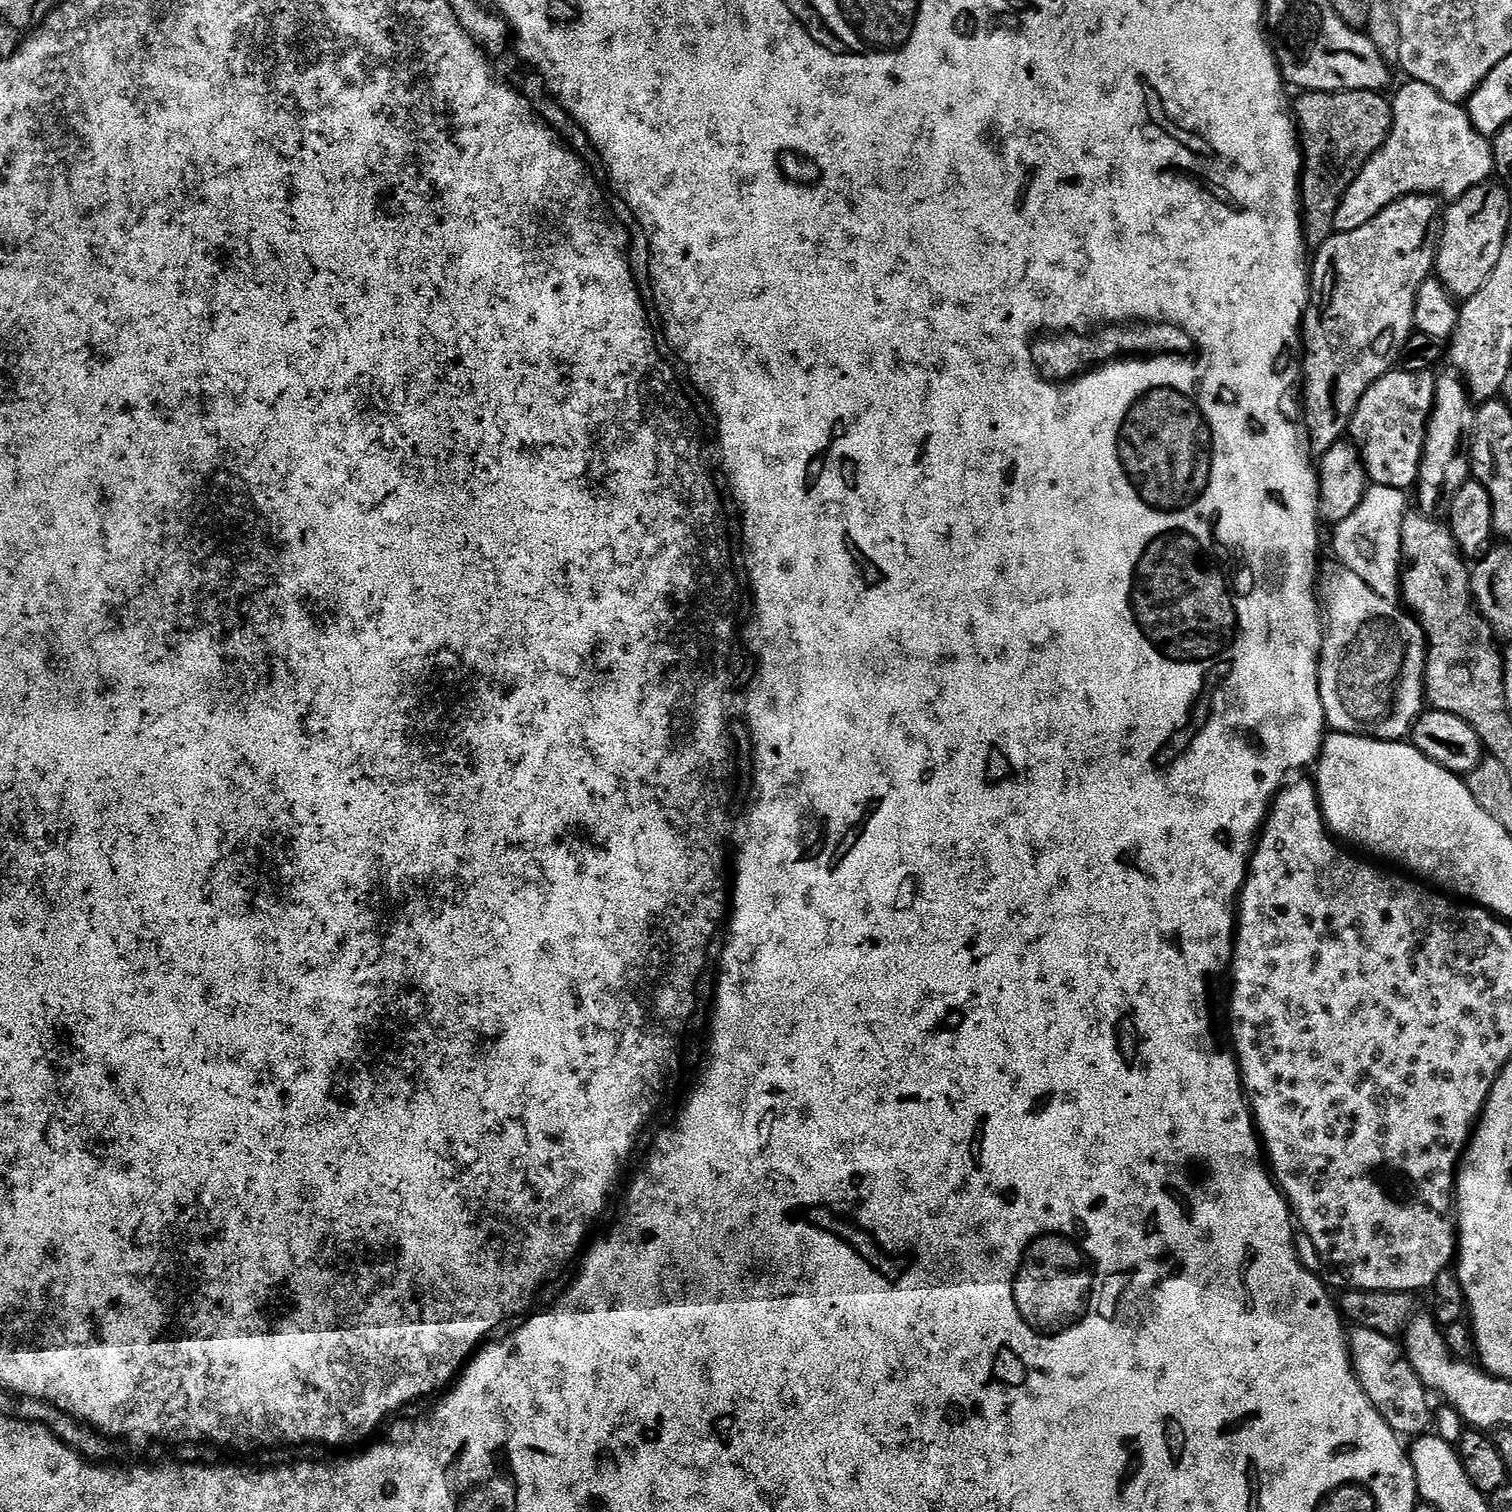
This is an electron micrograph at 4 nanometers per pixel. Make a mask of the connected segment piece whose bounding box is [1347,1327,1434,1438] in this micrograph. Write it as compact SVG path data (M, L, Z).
M1358 1327L1348 1332L1347 1338L1352 1368L1356 1371L1362 1390L1366 1390L1366 1398L1370 1398L1378 1414L1382 1414L1385 1422L1401 1437L1415 1438L1427 1433L1434 1420L1434 1408L1428 1405L1430 1393L1418 1374L1414 1374L1414 1366L1410 1366L1404 1357L1401 1345L1378 1330Z

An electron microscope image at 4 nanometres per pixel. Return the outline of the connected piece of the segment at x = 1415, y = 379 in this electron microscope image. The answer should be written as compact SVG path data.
M1393 370L1378 378L1378 382L1374 382L1374 386L1370 386L1366 394L1362 394L1362 402L1358 402L1358 410L1352 415L1350 436L1360 450L1360 460L1363 461L1366 474L1373 485L1381 484L1401 490L1411 489L1415 485L1420 477L1424 432L1432 419L1435 393L1436 376L1432 372Z

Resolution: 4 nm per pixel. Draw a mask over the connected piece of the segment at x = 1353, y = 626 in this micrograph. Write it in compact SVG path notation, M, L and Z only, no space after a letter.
M1339 562L1319 569L1318 599L1326 621L1324 645L1320 651L1320 697L1327 727L1334 732L1363 734L1378 740L1403 741L1416 719L1426 710L1424 675L1428 661L1428 639L1419 620L1397 601L1374 594L1354 570Z

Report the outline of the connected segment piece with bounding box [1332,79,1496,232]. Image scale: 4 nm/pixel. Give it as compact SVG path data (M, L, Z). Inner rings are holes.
M1409 79L1397 90L1392 101L1392 129L1386 142L1362 166L1358 178L1350 182L1338 210L1334 214L1333 229L1336 232L1358 230L1358 226L1366 226L1370 218L1382 214L1386 206L1404 196L1434 196L1451 202L1457 200L1466 190L1479 184L1489 183L1493 179L1496 163L1492 157L1492 142L1483 136L1468 116L1467 107L1450 102L1438 90L1426 86L1422 82Z

